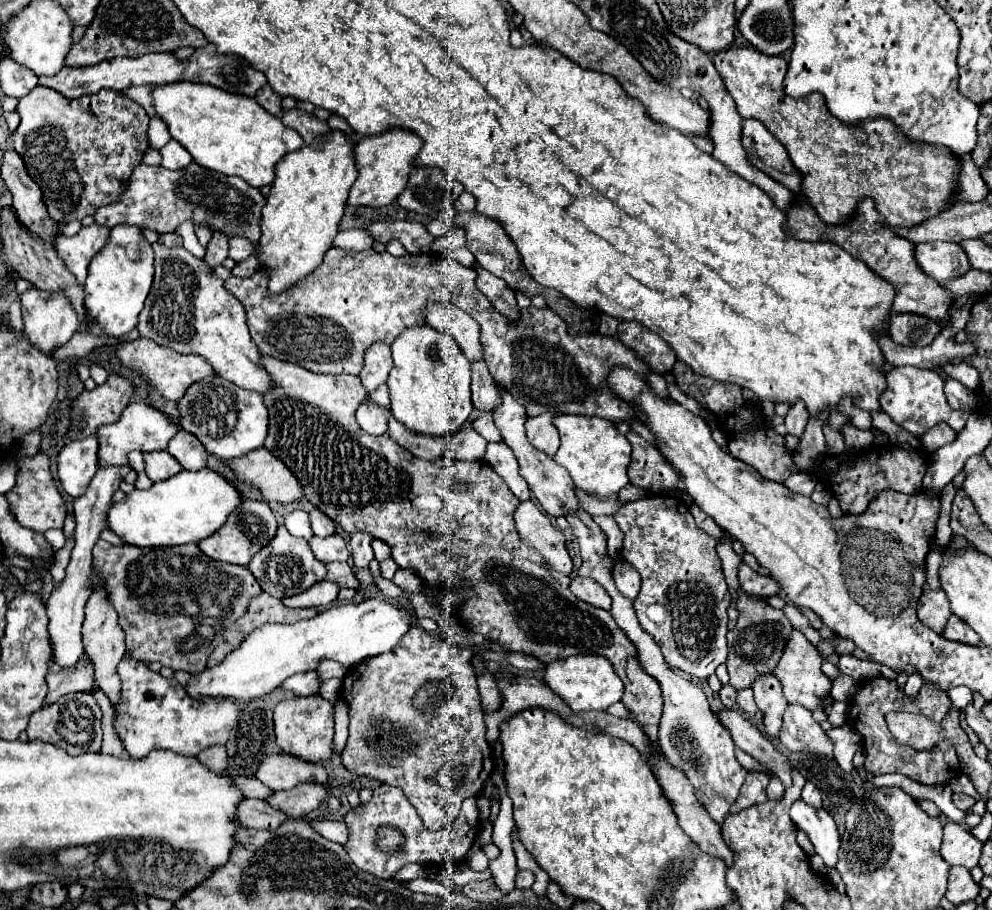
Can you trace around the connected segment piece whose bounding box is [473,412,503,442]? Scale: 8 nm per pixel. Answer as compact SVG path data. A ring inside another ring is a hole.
M485 412L481 418L477 418L477 420L473 422L473 428L475 428L475 432L479 432L487 442L499 442L499 440L503 440L501 434L499 434L499 430L497 430L497 426L493 424L493 416L491 416L489 412Z

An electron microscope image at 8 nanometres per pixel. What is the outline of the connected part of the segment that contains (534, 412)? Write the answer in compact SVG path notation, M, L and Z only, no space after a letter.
M331 248L331 250L325 254L323 264L321 264L315 272L311 272L311 274L309 274L305 280L301 280L295 288L285 290L285 292L281 292L281 294L277 294L277 296L269 296L269 294L267 294L267 280L269 280L269 276L267 276L265 270L257 270L257 272L255 272L253 276L249 276L249 278L231 276L231 278L225 282L225 288L227 288L231 294L235 294L237 300L245 306L245 312L247 312L247 326L249 326L249 330L251 330L253 342L257 344L257 348L259 348L259 352L261 352L263 356L275 356L275 358L279 358L279 360L287 360L287 362L299 364L299 366L303 366L303 368L307 368L307 370L311 370L311 372L321 372L321 374L359 374L361 368L363 368L365 350L367 350L371 344L375 344L375 342L393 344L393 340L395 340L405 328L409 328L409 326L425 326L425 324L427 324L427 320L425 320L425 304L427 304L427 302L447 302L447 304L455 304L455 306L459 306L461 310L465 310L467 314L471 314L473 320L479 322L479 326L481 326L481 344L483 344L483 350L485 350L485 354L487 354L489 372L491 372L491 376L495 378L495 382L497 382L505 392L511 392L511 396L513 396L515 400L519 400L519 404L523 404L527 418L539 416L539 414L543 414L543 412L555 412L555 414L599 416L599 418L605 418L605 420L611 420L611 422L635 420L635 410L633 410L629 404L625 404L623 400L619 400L617 396L613 396L613 394L609 392L609 388L607 388L607 374L609 374L609 370L611 370L615 364L623 364L623 366L631 368L635 374L639 374L639 376L643 376L643 378L649 374L647 364L641 362L641 360L637 358L637 354L635 354L631 348L627 348L623 342L613 340L613 338L603 336L603 334L577 334L577 336L571 336L571 334L567 332L567 324L565 324L565 322L561 320L561 316L557 316L551 308L539 308L539 310L533 308L533 306L531 306L531 308L523 308L523 310L519 310L519 318L511 324L511 322L509 322L503 314L499 314L499 312L493 308L493 304L475 288L475 278L477 278L477 270L475 270L475 268L465 268L465 266L461 266L457 260L453 260L453 258L449 258L449 256L439 256L439 254L417 254L417 256L413 256L413 254L405 254L405 256L395 258L395 256L391 256L389 252L377 254L373 248L361 250L361 252L353 252L353 250L345 250L345 248Z

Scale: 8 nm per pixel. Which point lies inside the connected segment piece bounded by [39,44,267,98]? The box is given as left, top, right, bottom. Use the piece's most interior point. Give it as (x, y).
(229, 72)

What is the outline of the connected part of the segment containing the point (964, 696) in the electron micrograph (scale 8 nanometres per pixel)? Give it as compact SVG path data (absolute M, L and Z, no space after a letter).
M966 686L952 688L947 694L952 701L952 704L958 709L966 707L973 700L972 691Z

